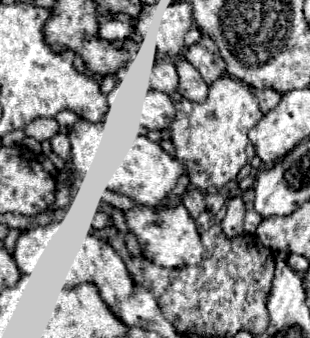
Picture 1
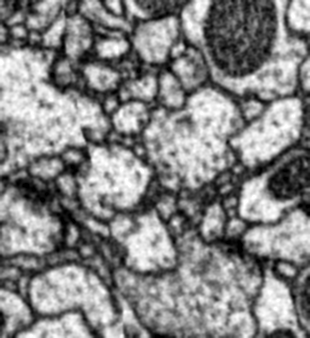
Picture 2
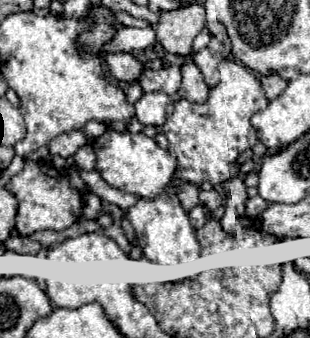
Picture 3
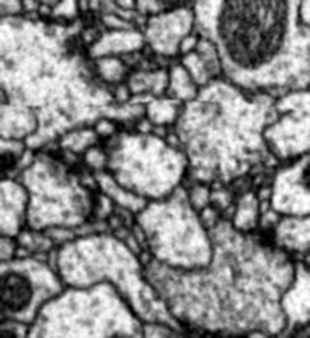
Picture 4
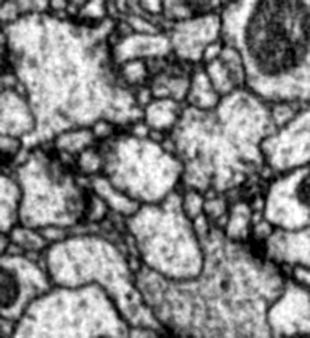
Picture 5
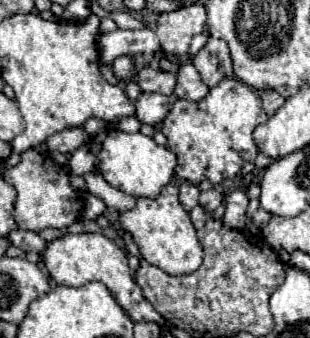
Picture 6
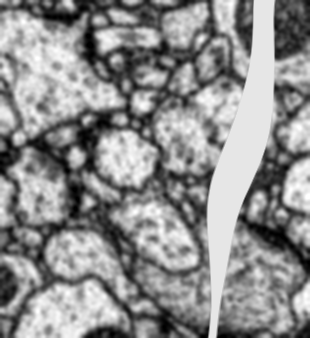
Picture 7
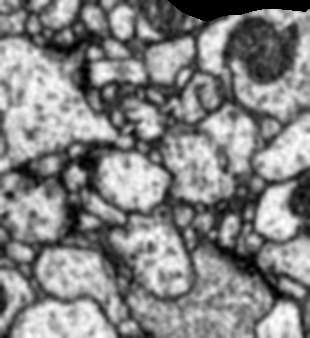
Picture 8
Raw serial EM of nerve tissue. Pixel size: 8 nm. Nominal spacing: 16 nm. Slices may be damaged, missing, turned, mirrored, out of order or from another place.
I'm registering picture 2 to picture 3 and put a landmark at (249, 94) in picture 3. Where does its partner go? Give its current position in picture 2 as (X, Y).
(227, 117)

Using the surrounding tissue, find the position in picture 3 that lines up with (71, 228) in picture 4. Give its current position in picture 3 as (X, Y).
(61, 231)

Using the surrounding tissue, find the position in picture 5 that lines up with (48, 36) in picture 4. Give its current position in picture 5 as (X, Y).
(73, 35)

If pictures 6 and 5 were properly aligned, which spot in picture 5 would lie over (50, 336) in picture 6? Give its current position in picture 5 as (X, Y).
(46, 335)

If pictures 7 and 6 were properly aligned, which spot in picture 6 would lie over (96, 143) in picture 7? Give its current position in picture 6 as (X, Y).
(102, 148)

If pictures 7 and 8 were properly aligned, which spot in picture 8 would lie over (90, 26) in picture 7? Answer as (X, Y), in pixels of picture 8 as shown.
(87, 58)

